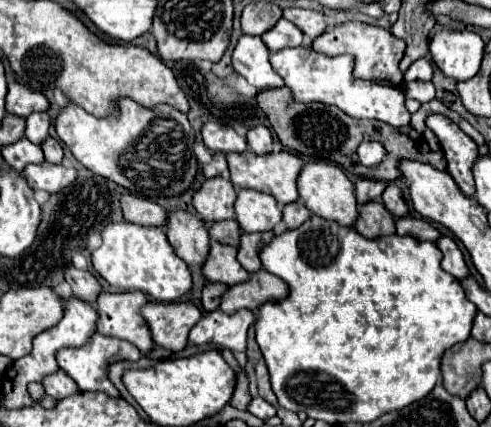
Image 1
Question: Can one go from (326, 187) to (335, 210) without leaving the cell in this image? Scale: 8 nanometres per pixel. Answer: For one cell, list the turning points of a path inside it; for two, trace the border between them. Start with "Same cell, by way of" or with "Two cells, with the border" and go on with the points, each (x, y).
Same cell, by way of (337, 204)

